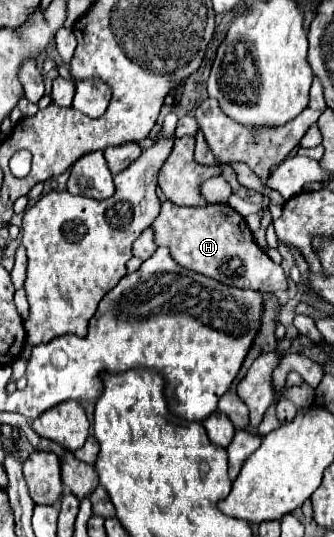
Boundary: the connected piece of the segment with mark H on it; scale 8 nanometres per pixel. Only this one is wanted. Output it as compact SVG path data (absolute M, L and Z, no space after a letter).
M170 201L162 203L160 215L152 223L156 243L168 247L172 259L196 273L212 277L224 285L254 289L260 293L276 293L288 289L288 277L280 265L276 265L264 249L256 243L244 217L230 205L206 205L206 207L178 207Z

